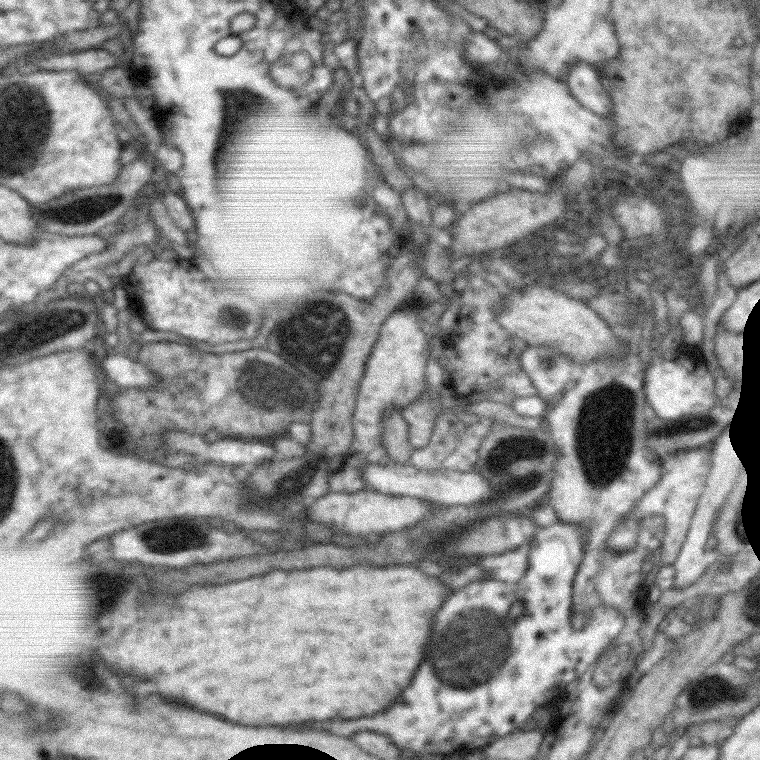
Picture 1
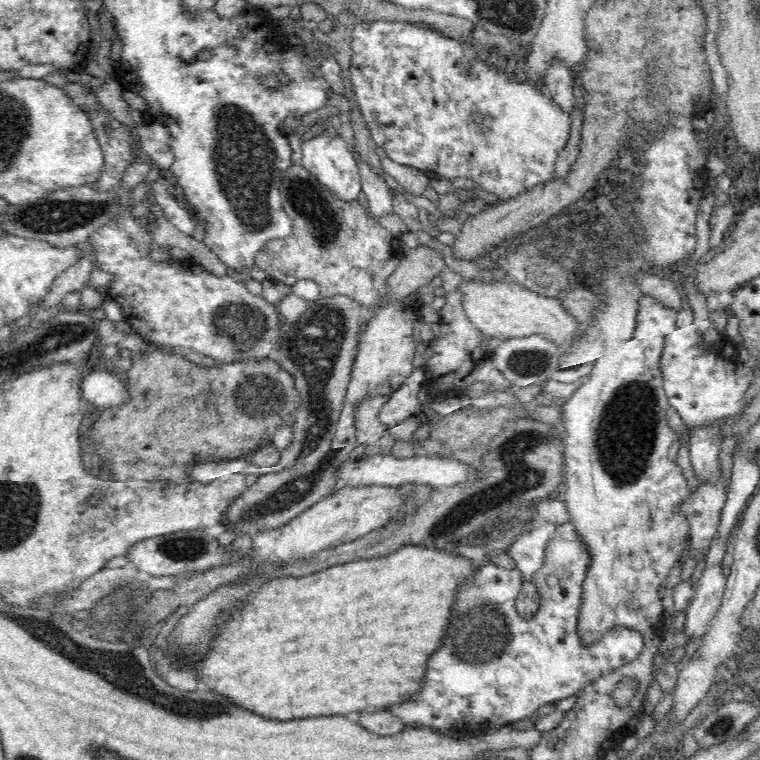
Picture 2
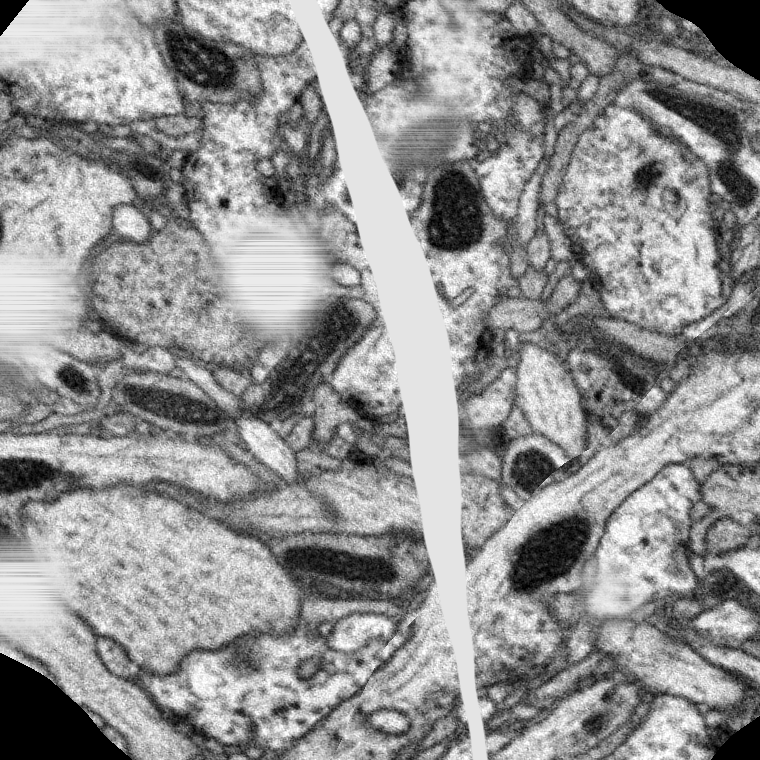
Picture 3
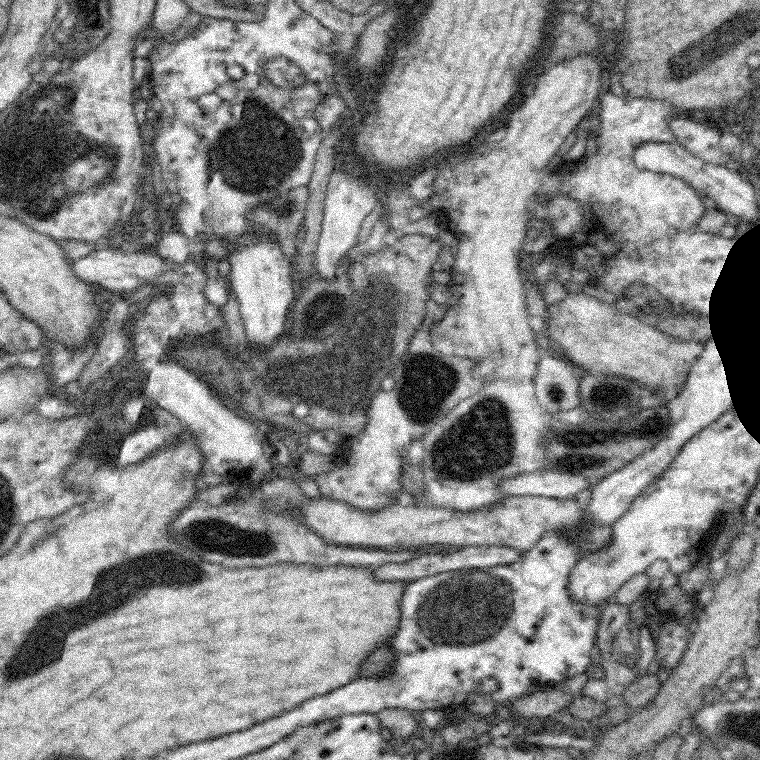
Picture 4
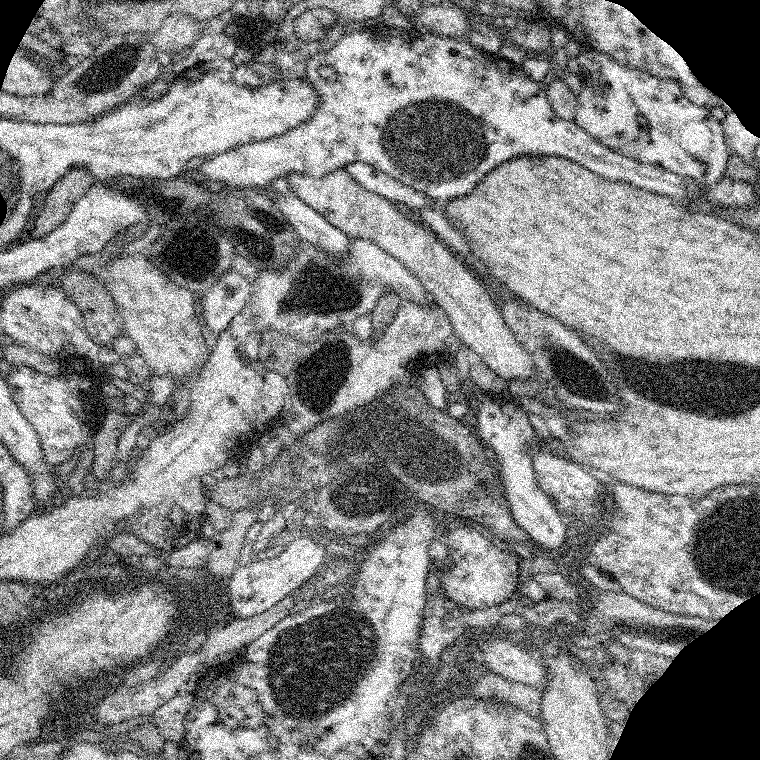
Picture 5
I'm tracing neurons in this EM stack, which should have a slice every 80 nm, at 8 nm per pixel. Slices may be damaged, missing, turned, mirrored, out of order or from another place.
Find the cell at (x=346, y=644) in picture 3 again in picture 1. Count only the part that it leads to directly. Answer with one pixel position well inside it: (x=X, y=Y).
(x=512, y=567)

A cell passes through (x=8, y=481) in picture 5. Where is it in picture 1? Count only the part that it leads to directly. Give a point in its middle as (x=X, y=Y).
(x=584, y=83)

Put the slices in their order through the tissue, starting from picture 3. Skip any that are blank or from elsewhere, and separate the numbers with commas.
3, 2, 1, 5, 4

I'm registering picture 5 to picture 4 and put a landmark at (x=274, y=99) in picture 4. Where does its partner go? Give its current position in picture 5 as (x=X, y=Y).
(x=268, y=690)

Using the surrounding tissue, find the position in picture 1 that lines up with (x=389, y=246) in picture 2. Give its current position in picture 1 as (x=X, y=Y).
(x=392, y=235)

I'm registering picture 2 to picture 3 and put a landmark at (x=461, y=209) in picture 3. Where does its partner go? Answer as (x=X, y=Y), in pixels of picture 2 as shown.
(x=317, y=204)

